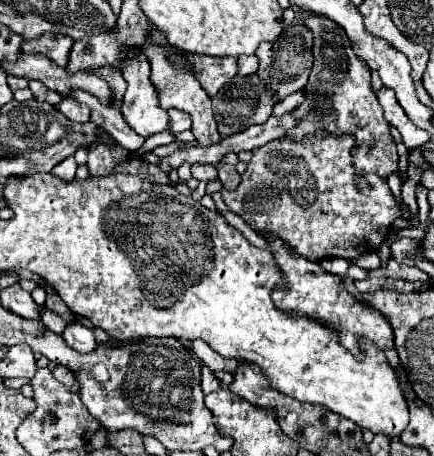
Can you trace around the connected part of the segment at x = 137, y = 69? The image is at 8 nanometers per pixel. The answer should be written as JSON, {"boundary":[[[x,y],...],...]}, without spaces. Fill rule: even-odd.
{"boundary":[[[141,50],[131,62],[123,66],[123,76],[127,80],[127,92],[123,98],[123,118],[125,122],[143,138],[163,132],[169,126],[167,110],[159,108],[157,92],[149,80],[149,60]]]}

